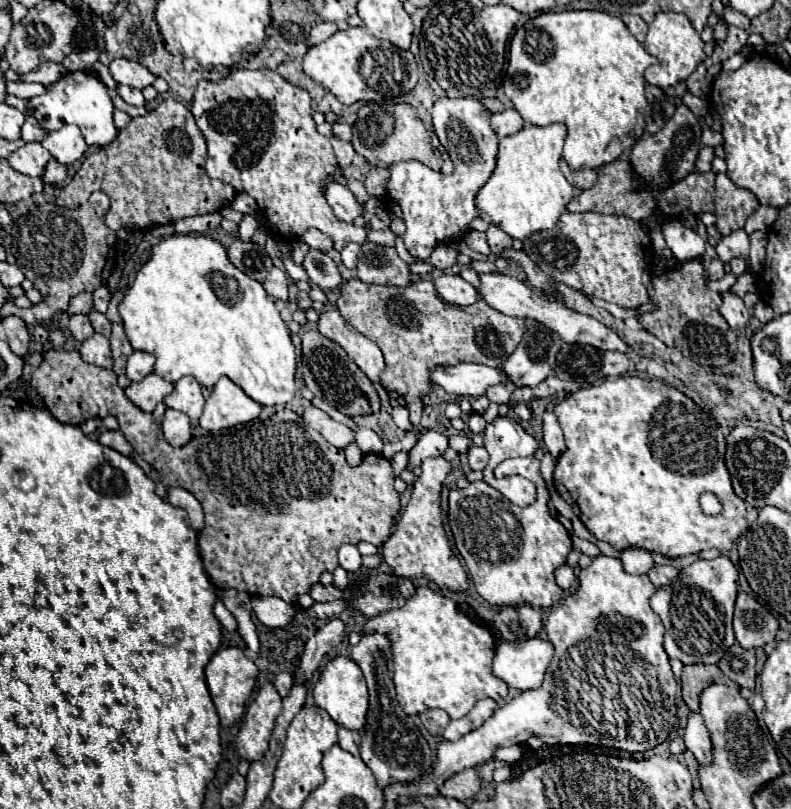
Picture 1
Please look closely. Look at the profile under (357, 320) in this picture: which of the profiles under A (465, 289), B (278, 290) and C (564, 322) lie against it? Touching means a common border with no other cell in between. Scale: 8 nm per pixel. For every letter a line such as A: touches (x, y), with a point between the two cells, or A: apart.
A: touches (446, 300)
B: apart
C: touches (501, 311)

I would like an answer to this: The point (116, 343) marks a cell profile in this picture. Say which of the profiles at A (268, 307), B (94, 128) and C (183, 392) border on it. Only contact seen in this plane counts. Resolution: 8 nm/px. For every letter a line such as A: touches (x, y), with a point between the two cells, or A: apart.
A: touches (126, 336)
B: apart
C: apart

